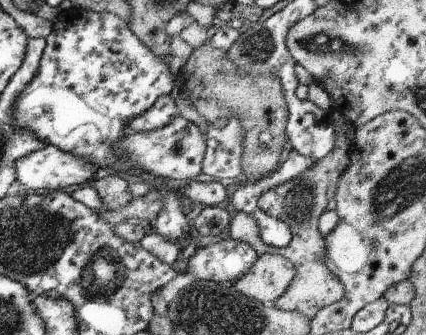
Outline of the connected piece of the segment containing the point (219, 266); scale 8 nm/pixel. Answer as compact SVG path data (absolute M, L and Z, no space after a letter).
M220 240L216 244L195 249L188 259L185 273L196 278L196 281L231 284L246 274L256 260L258 255L248 243Z

